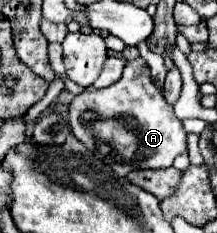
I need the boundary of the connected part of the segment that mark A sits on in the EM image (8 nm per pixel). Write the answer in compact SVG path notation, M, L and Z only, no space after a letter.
M143 57L127 61L121 79L111 87L89 87L77 95L69 105L69 125L73 135L85 143L93 155L111 165L121 177L137 169L171 167L177 155L189 153L187 133L175 117L173 107L165 103L161 89L153 83Z

